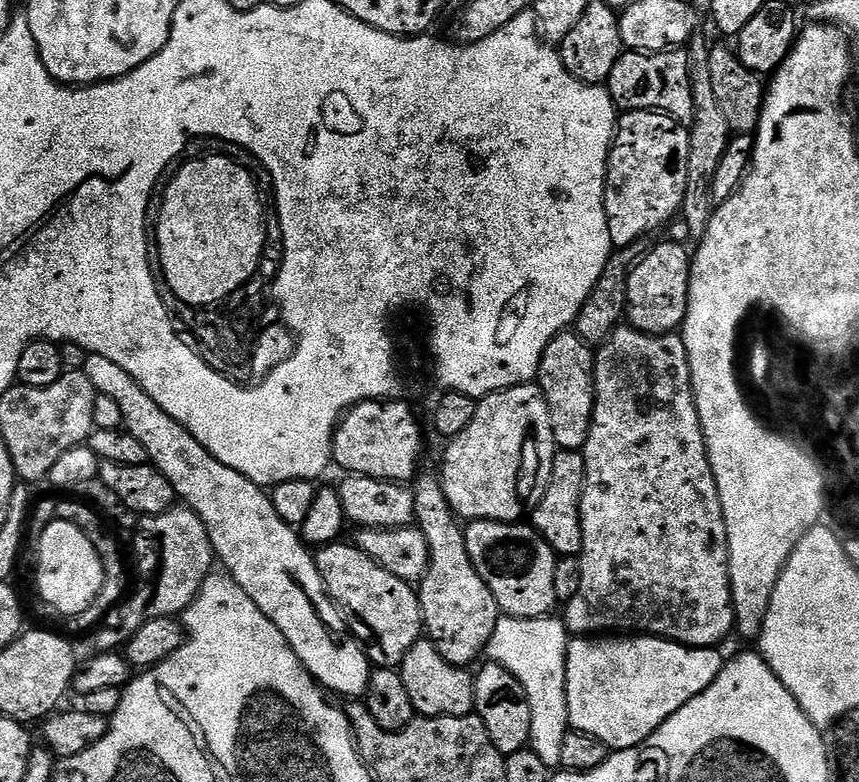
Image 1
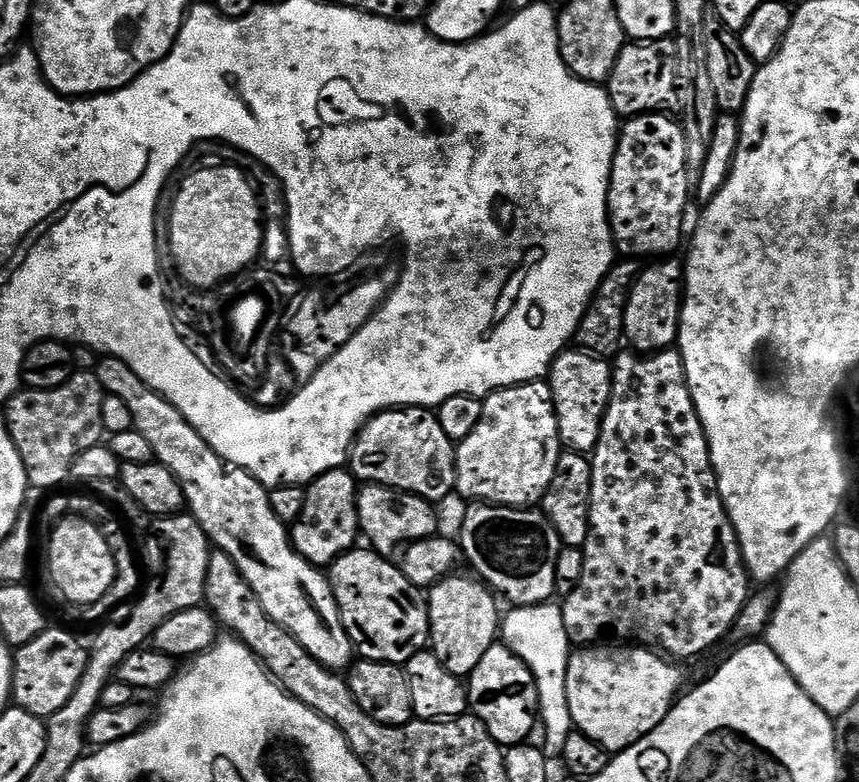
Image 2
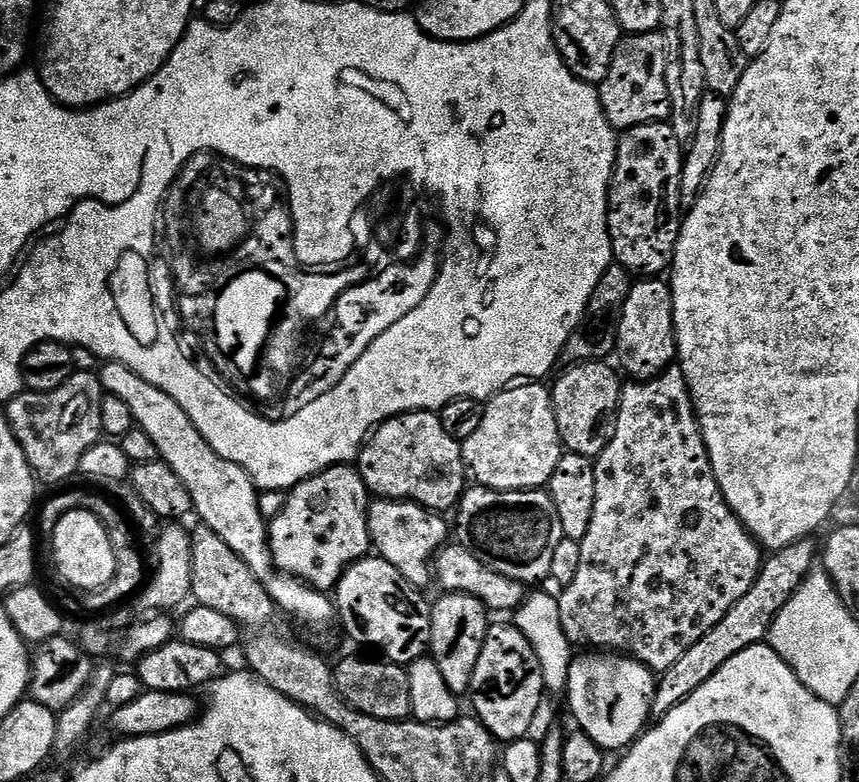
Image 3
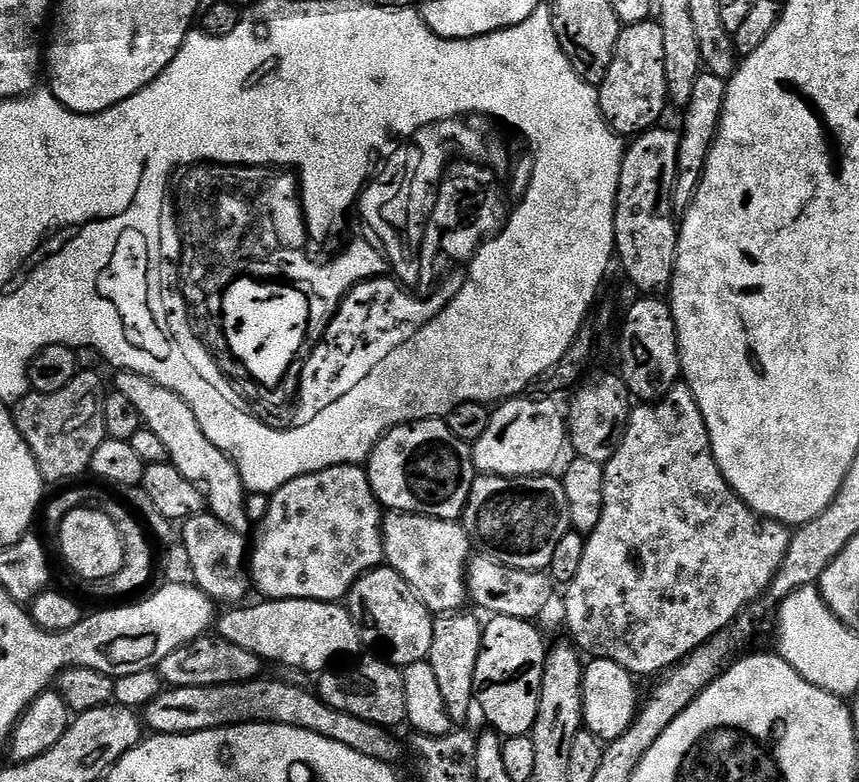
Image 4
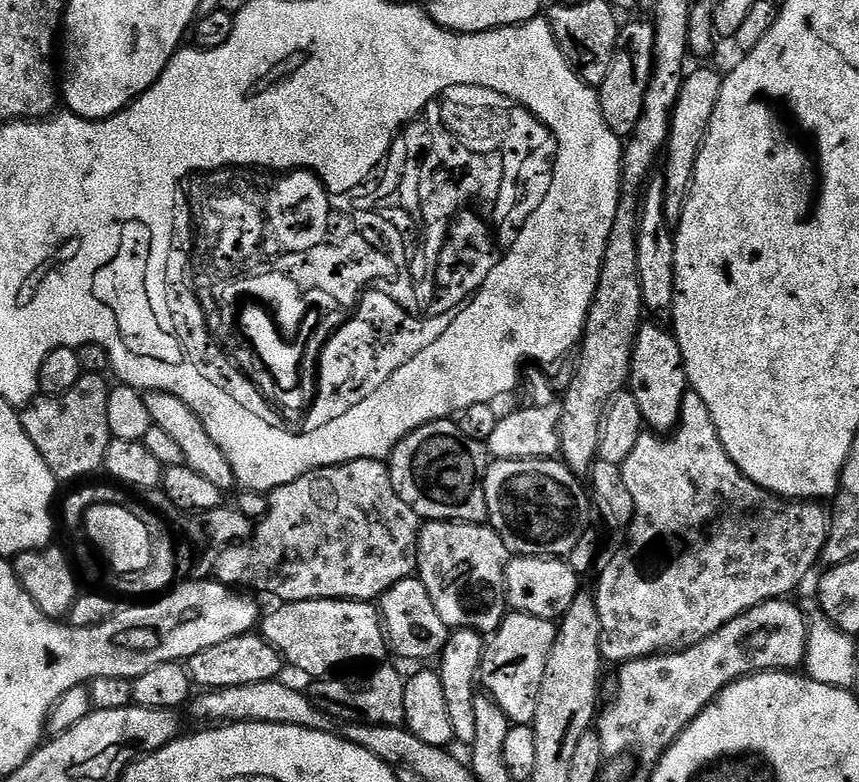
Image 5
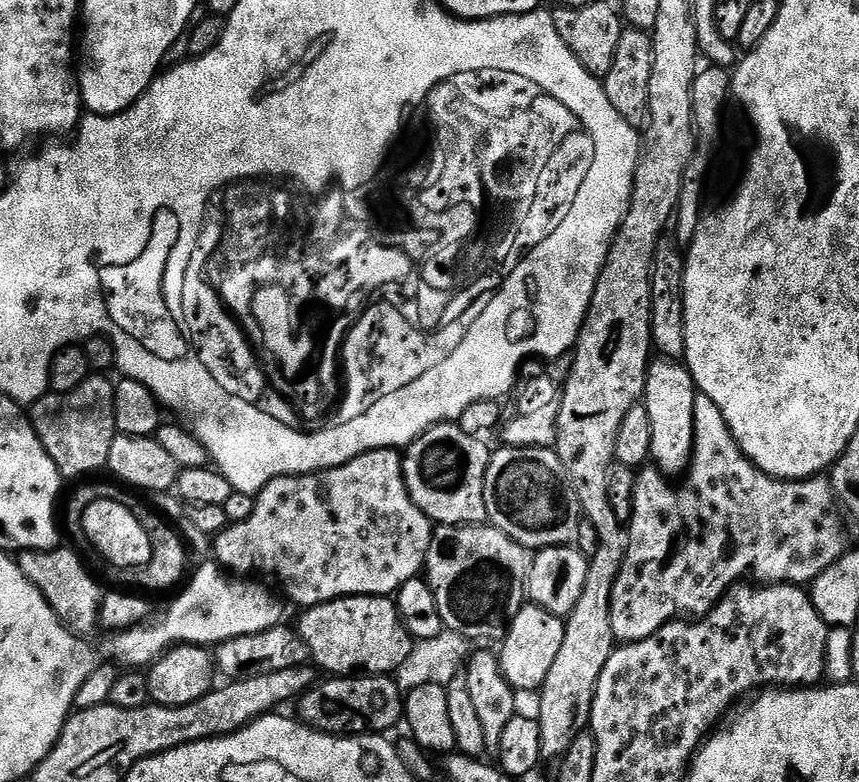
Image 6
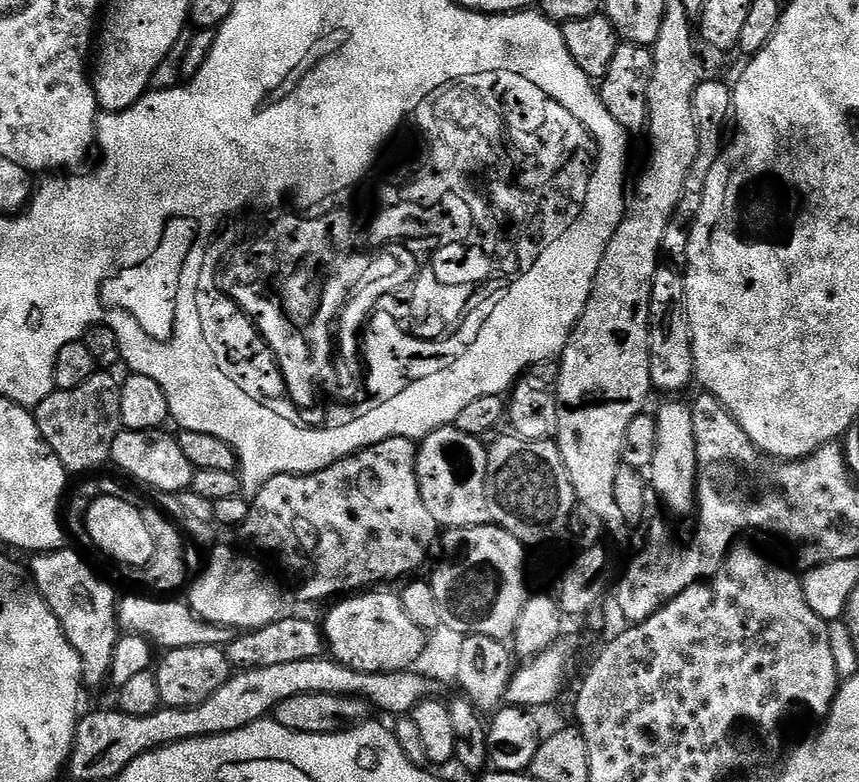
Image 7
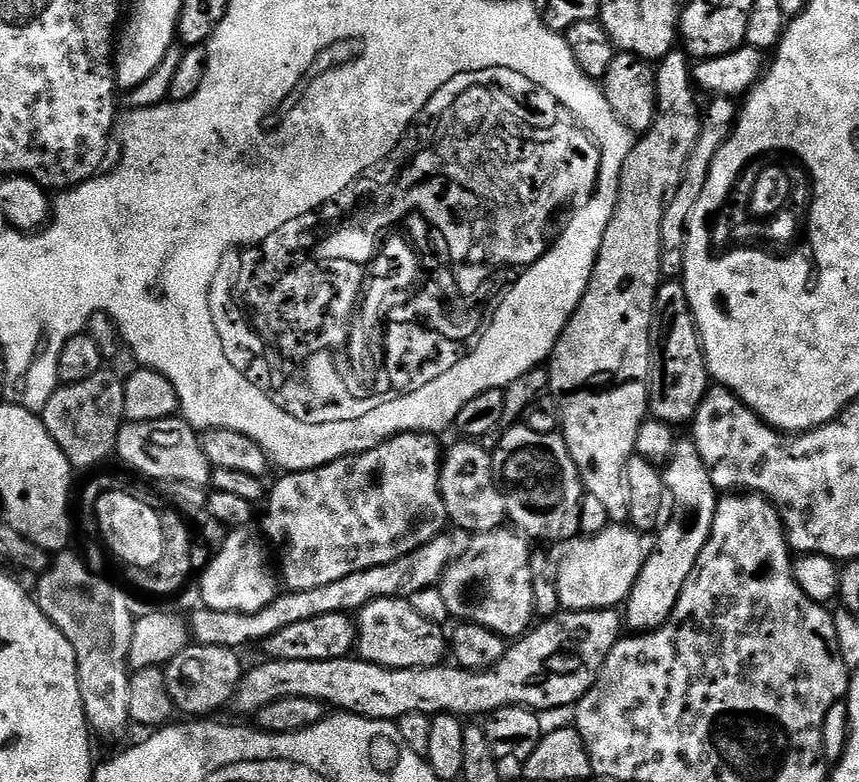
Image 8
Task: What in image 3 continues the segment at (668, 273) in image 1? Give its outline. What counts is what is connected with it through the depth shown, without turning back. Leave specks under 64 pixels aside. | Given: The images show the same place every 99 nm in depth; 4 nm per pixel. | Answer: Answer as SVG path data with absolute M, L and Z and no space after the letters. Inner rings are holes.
M640 278L633 283L630 294L622 302L620 325L615 325L615 359L620 359L619 367L625 377L636 382L652 380L667 368L673 367L677 359L676 327L674 326L674 306L672 286L664 278Z

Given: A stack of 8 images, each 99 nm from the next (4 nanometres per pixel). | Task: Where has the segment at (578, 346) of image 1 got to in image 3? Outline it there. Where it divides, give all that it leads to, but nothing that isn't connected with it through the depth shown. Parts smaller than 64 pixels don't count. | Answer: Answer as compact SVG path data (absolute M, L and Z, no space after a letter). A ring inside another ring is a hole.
M591 360L585 364L573 364L563 369L564 373L557 378L556 385L551 385L554 418L558 422L560 442L569 452L595 458L602 454L602 450L606 450L610 438L614 438L614 430L618 422L618 410L620 409L622 376L615 367L612 369L610 365L611 363L602 360Z

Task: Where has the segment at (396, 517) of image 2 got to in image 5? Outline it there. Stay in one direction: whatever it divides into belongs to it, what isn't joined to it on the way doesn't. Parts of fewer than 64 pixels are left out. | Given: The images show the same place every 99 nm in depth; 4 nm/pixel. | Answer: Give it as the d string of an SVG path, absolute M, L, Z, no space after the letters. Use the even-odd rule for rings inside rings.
M432 522L423 529L422 540L427 548L426 555L418 568L418 578L426 586L434 602L434 610L438 610L442 622L446 622L449 629L472 628L481 634L491 634L499 628L504 617L509 615L508 564L510 554L503 539L505 540L505 537L487 523Z

